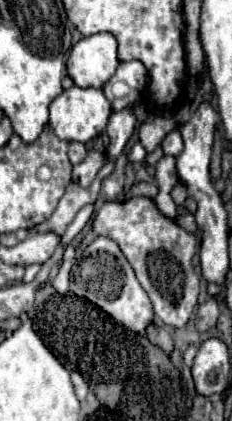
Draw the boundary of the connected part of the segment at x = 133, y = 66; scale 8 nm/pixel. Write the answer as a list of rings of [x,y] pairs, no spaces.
[[[130,60],[122,62],[116,70],[116,74],[106,82],[104,94],[110,100],[114,110],[132,106],[146,90],[148,86],[148,74],[142,62]]]

